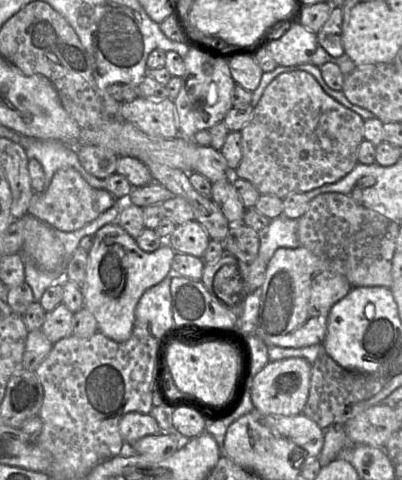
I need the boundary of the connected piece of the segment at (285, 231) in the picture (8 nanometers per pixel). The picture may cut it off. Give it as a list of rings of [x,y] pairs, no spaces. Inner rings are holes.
[[[284,215],[271,219],[269,225],[258,232],[260,247],[257,257],[266,263],[278,248],[297,248],[300,242],[297,237],[298,220]]]

